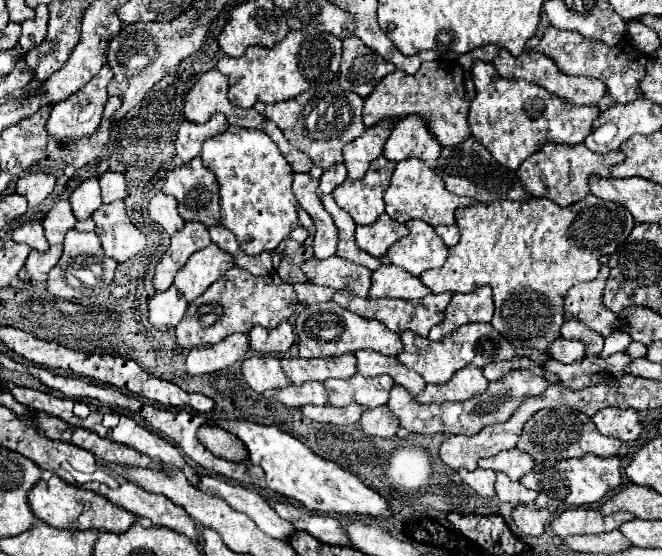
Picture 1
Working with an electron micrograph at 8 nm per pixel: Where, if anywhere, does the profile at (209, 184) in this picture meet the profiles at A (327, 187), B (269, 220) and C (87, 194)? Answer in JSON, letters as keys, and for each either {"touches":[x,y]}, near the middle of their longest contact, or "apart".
{"A":"apart","B":{"touches":[218,185]},"C":"apart"}

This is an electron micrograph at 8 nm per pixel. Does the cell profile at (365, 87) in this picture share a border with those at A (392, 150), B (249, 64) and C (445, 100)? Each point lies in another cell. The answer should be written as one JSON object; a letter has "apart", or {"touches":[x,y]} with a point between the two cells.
{"A":"apart","B":{"touches":[341,59]},"C":{"touches":[378,83]}}

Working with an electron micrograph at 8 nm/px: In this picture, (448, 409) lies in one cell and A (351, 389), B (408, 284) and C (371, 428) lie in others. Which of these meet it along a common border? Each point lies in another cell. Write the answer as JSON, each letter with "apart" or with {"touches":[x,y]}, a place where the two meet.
{"A":{"touches":[389,393]},"B":"apart","C":{"touches":[392,412]}}

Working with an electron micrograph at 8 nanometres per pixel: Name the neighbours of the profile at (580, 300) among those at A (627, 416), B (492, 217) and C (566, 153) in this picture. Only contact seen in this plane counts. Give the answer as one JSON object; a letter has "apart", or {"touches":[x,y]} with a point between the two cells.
{"A":"apart","B":{"touches":[575,285]},"C":"apart"}

